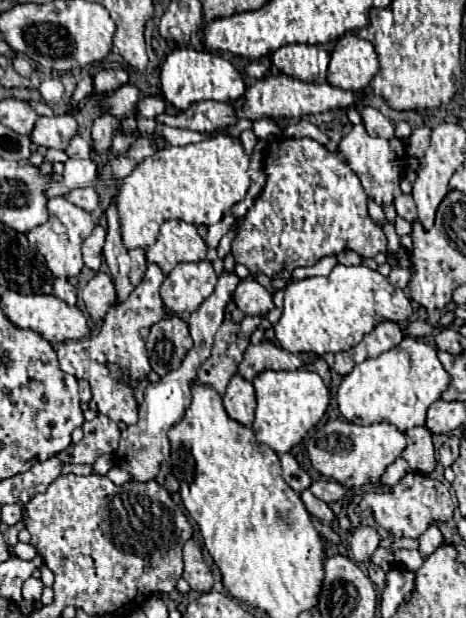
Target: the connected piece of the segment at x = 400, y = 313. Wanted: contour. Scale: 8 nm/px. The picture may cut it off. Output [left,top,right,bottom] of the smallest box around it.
[274,264,412,356]

